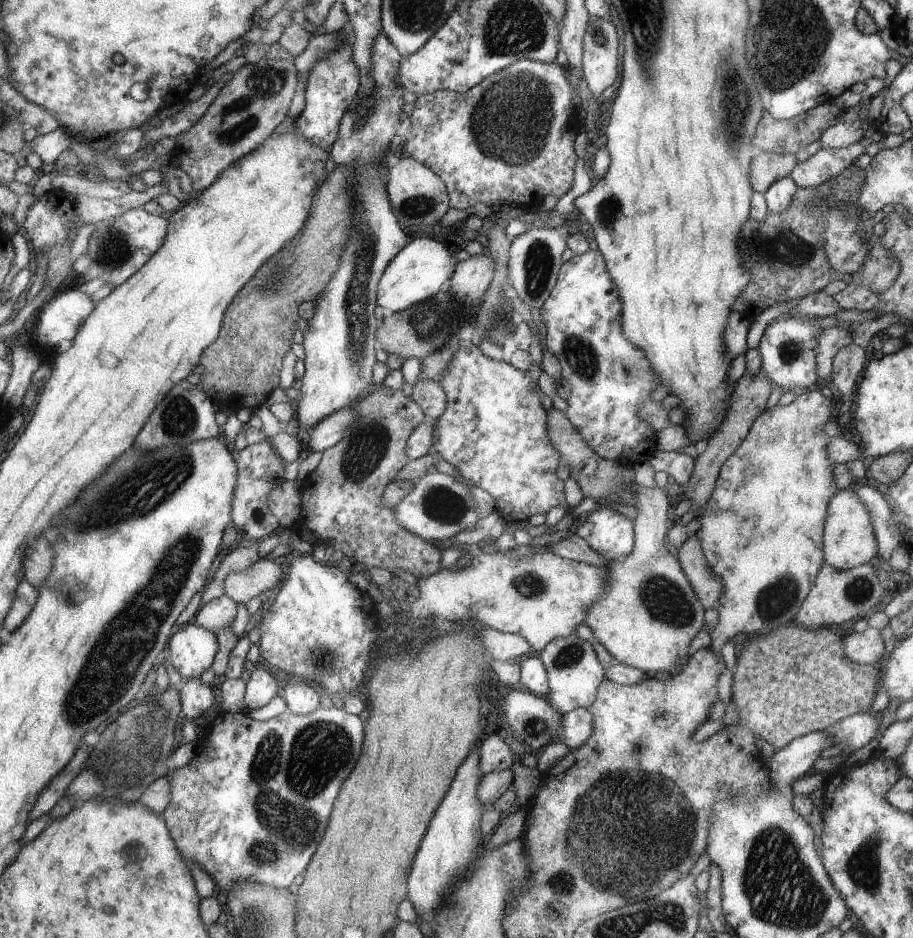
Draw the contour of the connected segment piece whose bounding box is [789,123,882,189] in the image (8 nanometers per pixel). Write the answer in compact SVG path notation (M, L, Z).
M871 123L863 140L842 149L821 148L807 160L799 161L789 177L799 188L816 188L842 171L848 170L854 160L865 154L868 145L878 143L882 134Z

